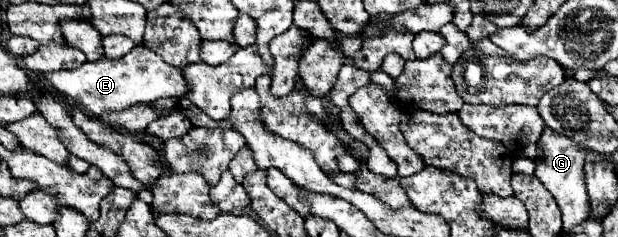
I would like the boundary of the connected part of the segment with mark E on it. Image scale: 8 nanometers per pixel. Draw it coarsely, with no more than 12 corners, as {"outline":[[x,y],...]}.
{"outline":[[145,46],[45,74],[93,116],[191,92]]}

